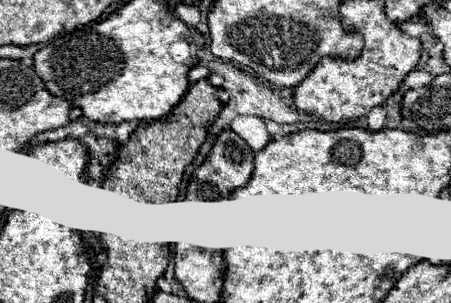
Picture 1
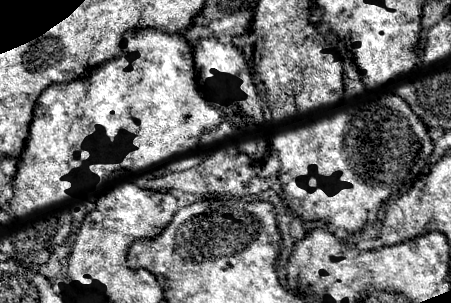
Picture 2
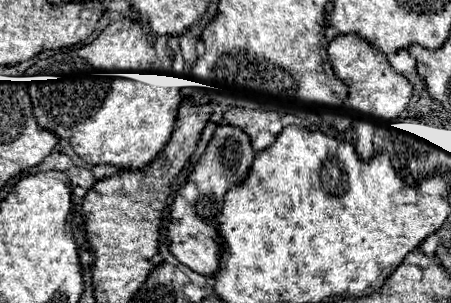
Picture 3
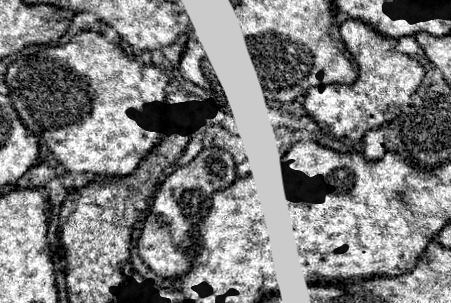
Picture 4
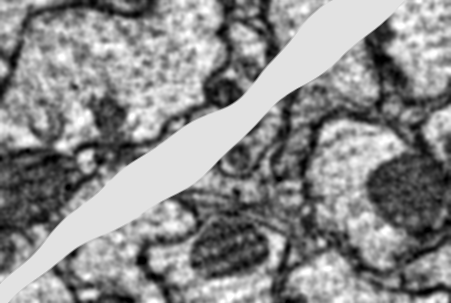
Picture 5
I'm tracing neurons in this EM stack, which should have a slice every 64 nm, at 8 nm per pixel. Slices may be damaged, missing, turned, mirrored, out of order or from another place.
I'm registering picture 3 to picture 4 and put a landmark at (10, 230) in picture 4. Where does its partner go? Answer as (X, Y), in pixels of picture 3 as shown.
(30, 216)

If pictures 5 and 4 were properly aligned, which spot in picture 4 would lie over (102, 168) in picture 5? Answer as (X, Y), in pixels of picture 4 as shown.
(357, 134)

